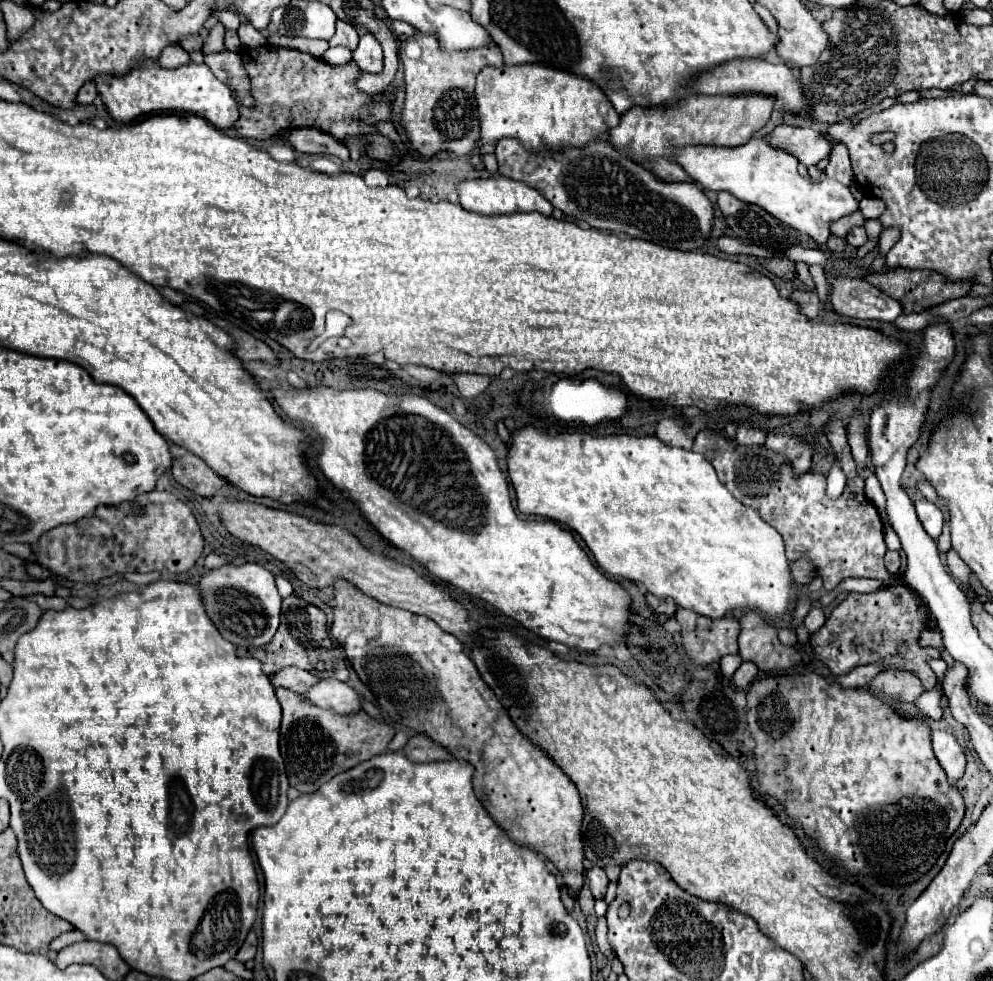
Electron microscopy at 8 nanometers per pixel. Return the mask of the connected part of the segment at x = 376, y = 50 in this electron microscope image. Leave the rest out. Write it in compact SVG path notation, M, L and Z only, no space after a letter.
M373 34L361 36L361 42L357 50L353 52L353 60L363 72L379 74L383 70L383 50L381 50L379 40Z

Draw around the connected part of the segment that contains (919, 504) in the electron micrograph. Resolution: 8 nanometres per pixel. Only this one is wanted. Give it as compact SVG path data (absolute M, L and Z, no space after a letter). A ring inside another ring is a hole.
M925 498L915 500L913 504L915 504L917 516L919 516L919 520L921 520L925 532L927 532L931 538L937 540L939 534L941 534L941 530L943 530L943 514L941 514L941 510L939 510L935 504L931 504L929 500L925 500Z

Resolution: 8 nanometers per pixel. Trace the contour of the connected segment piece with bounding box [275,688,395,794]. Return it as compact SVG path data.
M277 688L275 692L283 708L279 744L281 744L281 754L285 758L289 784L303 794L317 792L317 788L321 788L321 784L329 782L333 776L365 760L371 760L377 754L383 754L387 744L395 736L393 726L371 718L363 710L355 714L337 714L333 710L321 710L301 700L291 690Z

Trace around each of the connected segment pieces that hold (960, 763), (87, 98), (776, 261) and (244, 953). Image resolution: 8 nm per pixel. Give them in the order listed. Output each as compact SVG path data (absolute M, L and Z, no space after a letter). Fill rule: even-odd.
M945 730L933 732L933 752L945 770L949 782L957 782L965 772L965 754L953 734Z
M89 82L89 84L81 86L81 92L77 92L77 102L79 104L91 104L95 100L95 96L97 96L97 88L93 82Z
M763 258L763 260L759 260L759 264L783 280L795 278L795 262L791 262L787 258Z
M249 932L249 936L247 936L247 940L243 942L241 950L237 952L235 960L241 960L241 962L247 962L247 960L255 958L255 954L257 954L257 934L255 934L255 932Z

